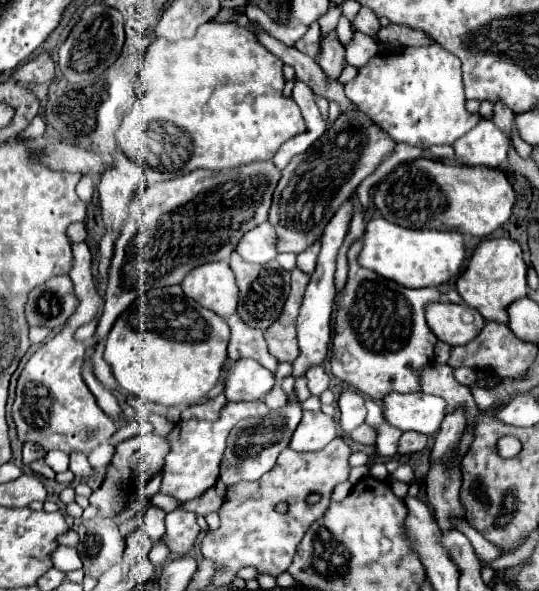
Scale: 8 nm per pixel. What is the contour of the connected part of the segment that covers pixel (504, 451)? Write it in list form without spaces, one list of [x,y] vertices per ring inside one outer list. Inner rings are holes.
[[[502,437],[498,442],[498,452],[503,458],[512,458],[520,452],[522,444],[514,437]]]

